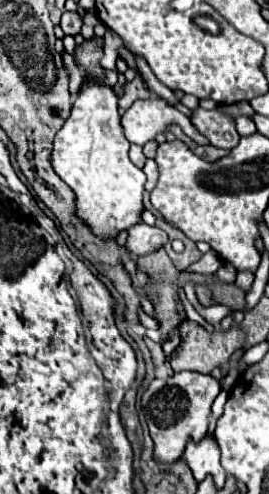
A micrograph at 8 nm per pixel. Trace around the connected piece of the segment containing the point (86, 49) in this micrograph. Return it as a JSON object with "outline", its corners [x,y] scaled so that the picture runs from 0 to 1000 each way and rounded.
{"outline":[[[309,85],[301,93],[286,93],[286,126],[294,134],[309,134],[323,146],[353,150],[353,162],[383,154],[383,138],[368,134],[368,121],[375,121],[383,105],[361,97],[353,85]]]}

